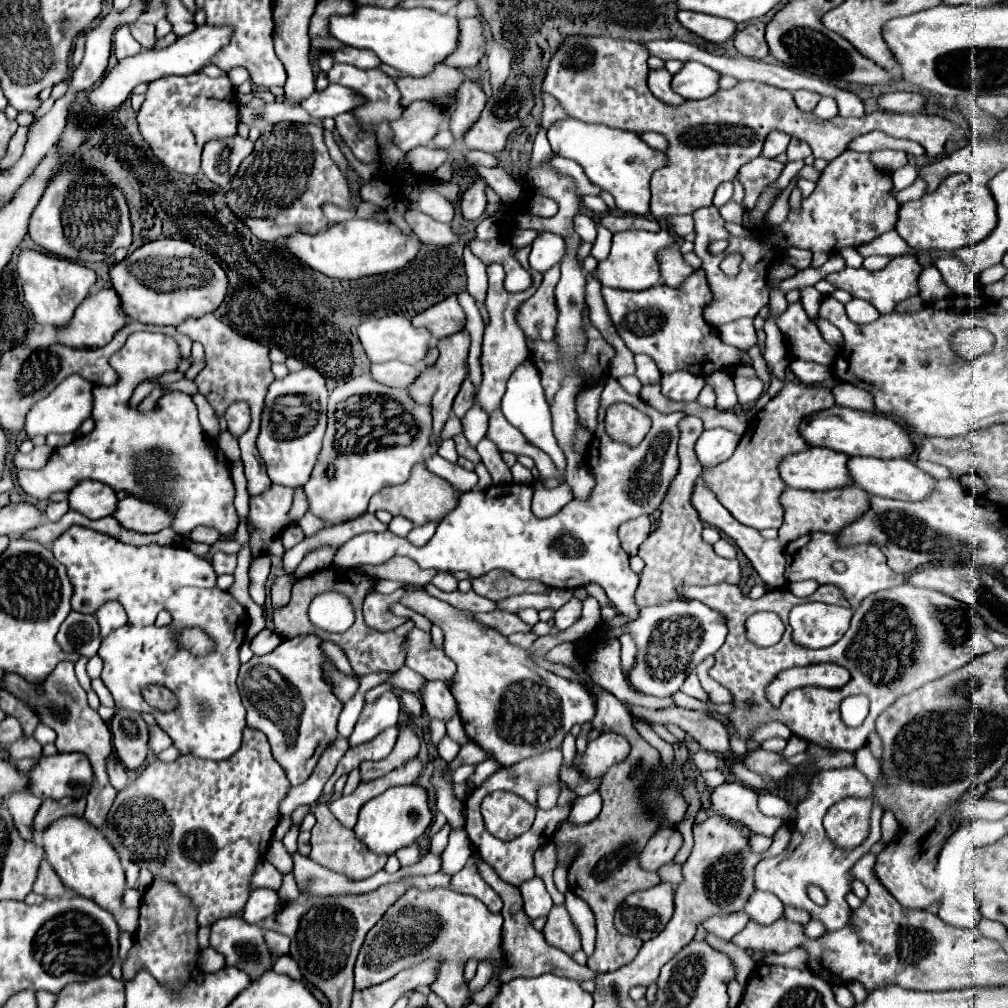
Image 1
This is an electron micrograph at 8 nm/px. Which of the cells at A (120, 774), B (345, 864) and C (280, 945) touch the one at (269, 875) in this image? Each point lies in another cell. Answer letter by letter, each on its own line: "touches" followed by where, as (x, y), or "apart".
A: apart
B: apart
C: apart

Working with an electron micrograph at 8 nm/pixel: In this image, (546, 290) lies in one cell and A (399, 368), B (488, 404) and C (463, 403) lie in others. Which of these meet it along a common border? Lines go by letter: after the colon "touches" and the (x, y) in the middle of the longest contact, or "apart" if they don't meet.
A: apart
B: touches (521, 304)
C: apart

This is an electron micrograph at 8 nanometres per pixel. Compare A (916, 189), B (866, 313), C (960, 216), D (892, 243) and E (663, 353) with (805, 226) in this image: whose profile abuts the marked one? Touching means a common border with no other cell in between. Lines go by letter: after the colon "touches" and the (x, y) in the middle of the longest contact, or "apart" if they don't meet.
A: touches (895, 199)
B: apart
C: touches (896, 217)
D: touches (875, 237)
E: touches (709, 302)

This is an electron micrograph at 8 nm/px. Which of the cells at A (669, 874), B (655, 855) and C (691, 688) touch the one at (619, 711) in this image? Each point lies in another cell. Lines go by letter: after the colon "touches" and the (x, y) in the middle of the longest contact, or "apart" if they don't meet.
A: touches (659, 875)
B: touches (644, 849)
C: apart

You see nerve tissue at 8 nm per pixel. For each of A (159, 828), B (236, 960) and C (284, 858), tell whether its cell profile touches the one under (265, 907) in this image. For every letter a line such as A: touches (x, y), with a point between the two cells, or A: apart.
A: touches (245, 902)
B: touches (248, 921)
C: apart

